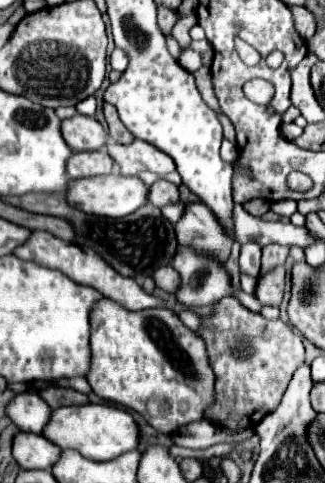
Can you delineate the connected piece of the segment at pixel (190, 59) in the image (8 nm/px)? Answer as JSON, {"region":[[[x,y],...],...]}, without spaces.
{"region":[[[186,47],[184,51],[182,51],[182,57],[180,57],[182,61],[182,65],[190,71],[190,73],[194,73],[194,71],[198,71],[200,67],[202,67],[202,53],[198,53],[198,51],[194,51],[192,47]]]}

